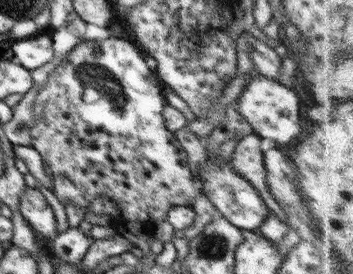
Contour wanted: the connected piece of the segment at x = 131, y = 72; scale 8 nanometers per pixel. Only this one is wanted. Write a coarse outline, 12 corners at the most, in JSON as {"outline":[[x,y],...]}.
{"outline":[[79,43],[32,106],[61,204],[152,230],[201,194],[135,43]]}

